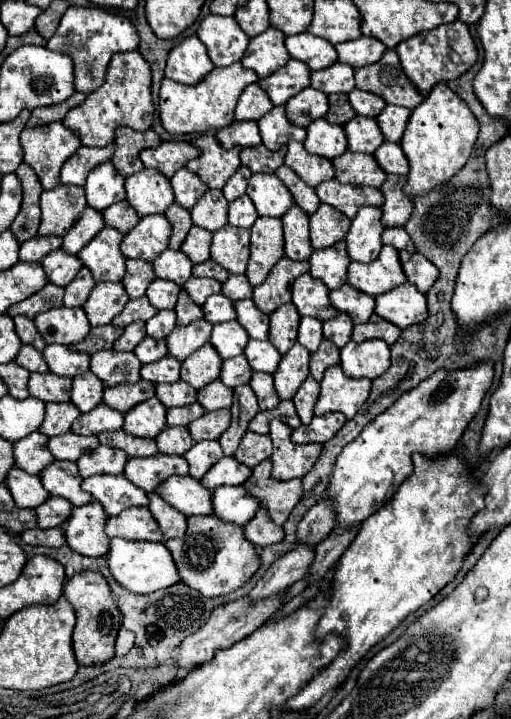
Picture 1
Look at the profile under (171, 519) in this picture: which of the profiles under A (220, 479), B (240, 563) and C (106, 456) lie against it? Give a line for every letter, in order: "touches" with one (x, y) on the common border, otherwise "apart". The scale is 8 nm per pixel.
A: apart
B: touches (181, 536)
C: apart

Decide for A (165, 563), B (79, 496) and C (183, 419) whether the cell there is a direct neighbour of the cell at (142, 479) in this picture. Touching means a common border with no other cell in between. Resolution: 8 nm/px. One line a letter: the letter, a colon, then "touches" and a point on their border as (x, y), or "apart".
A: apart
B: apart
C: apart

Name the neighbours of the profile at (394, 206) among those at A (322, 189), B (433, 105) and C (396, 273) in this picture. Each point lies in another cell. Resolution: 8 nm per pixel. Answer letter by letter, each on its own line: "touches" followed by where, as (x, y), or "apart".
A: touches (382, 196)
B: touches (403, 188)
C: apart

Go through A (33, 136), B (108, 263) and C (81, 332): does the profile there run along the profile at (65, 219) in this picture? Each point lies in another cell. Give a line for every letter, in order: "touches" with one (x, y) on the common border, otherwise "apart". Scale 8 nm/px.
A: touches (52, 188)
B: apart
C: apart

